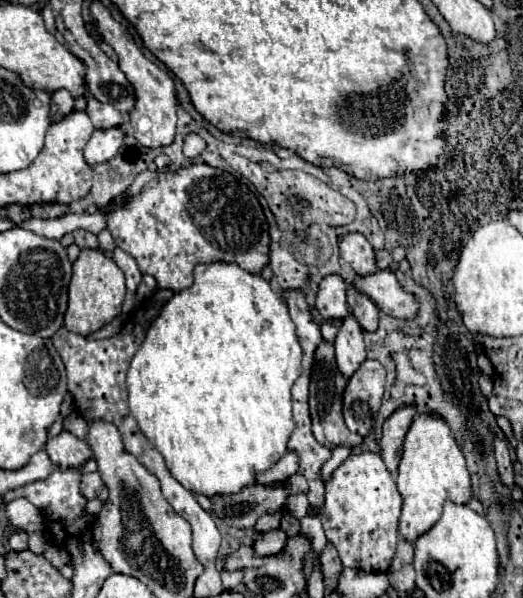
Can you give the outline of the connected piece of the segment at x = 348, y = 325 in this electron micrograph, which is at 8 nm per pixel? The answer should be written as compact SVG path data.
M349 313L339 327L339 335L335 337L335 357L339 371L349 379L355 369L365 361L365 341L363 329L353 313Z

